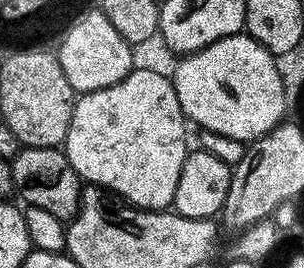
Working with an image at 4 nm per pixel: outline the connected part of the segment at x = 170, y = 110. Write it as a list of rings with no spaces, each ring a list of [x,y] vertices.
[[[133,69],[122,81],[106,89],[81,94],[77,98],[62,150],[85,184],[95,185],[108,193],[113,191],[133,208],[163,211],[172,207],[184,158],[190,153],[190,146],[184,140],[184,126],[184,110],[171,78],[160,71]]]

